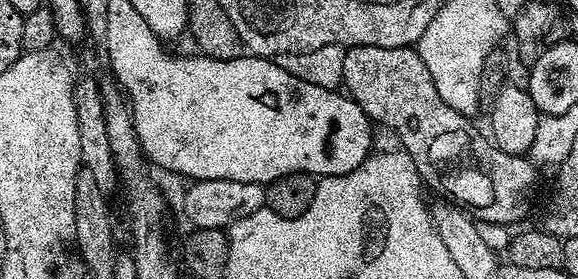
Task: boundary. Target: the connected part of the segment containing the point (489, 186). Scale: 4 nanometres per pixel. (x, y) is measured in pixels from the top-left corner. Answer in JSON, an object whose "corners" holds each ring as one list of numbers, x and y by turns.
{"corners":[[349,46,344,55,342,85,345,92,360,108,366,112,371,122,391,129,398,136,401,148,414,161,418,176,439,193,439,198,466,210,475,222,487,221,490,225,514,225,526,217,530,209,530,196,534,193,534,184,538,181,535,162,525,156,517,157,495,149,493,140,473,125,467,114,456,111,440,99,424,59,420,59,417,48,407,47,356,47]]}

